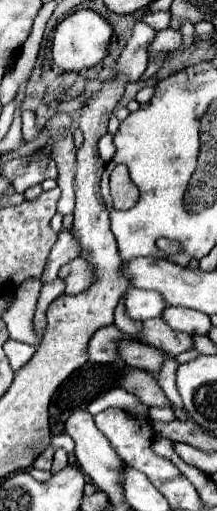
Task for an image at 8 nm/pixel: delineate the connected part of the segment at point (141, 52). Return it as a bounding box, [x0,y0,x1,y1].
[115,22,157,82]

